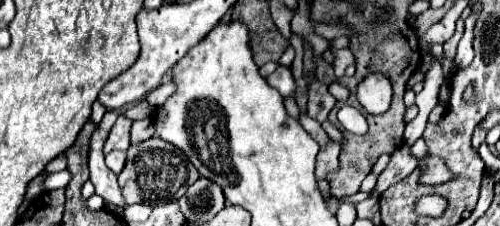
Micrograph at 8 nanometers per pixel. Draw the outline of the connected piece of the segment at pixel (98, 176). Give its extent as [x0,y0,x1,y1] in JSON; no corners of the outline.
[87,111,125,207]

